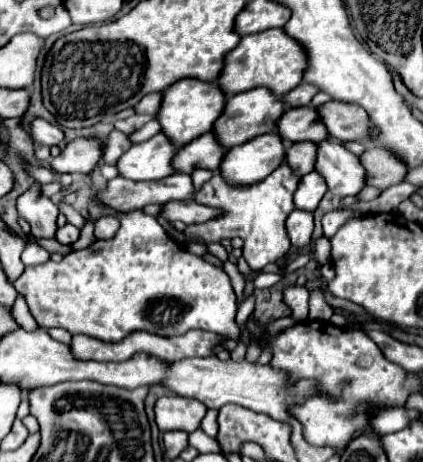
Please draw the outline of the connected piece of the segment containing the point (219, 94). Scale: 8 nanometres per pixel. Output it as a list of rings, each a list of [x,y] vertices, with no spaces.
[[[185,77],[183,81],[175,81],[171,89],[163,91],[163,105],[159,107],[159,113],[155,115],[155,119],[159,121],[161,131],[169,137],[171,145],[175,145],[175,149],[181,149],[183,145],[211,131],[215,119],[223,111],[223,105],[225,105],[225,93],[217,87],[217,83]]]

